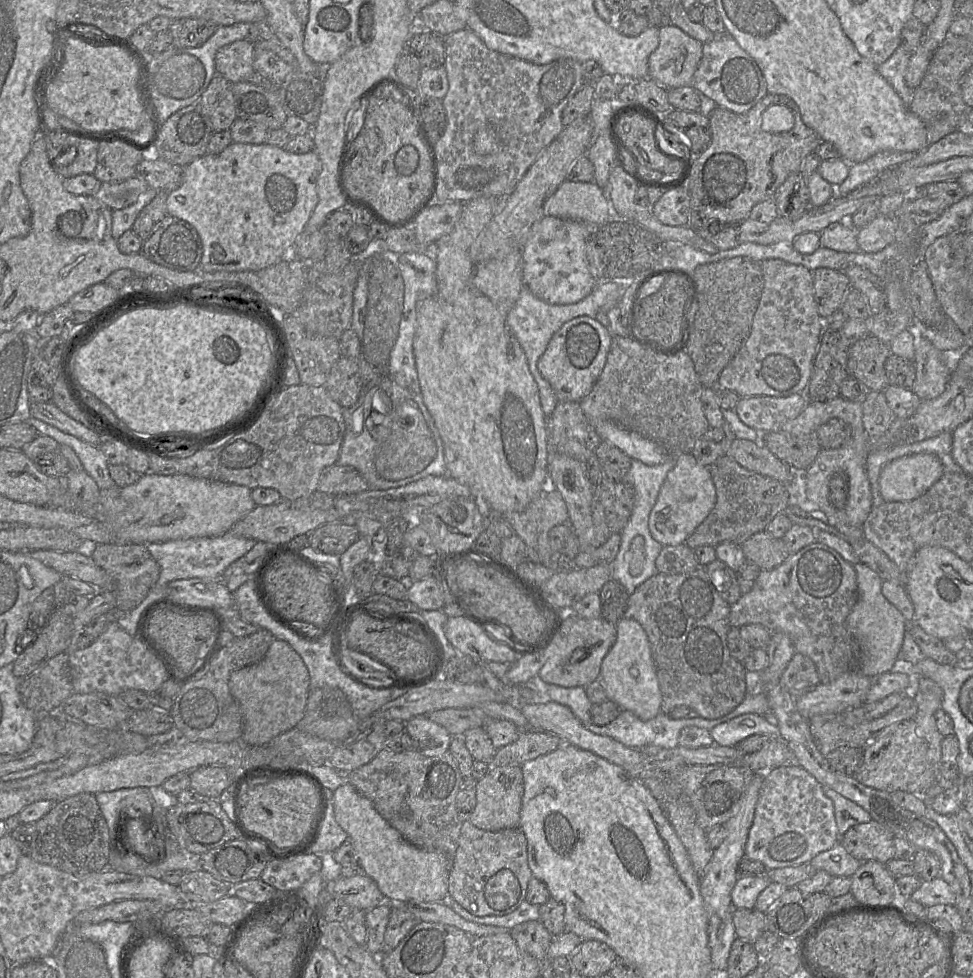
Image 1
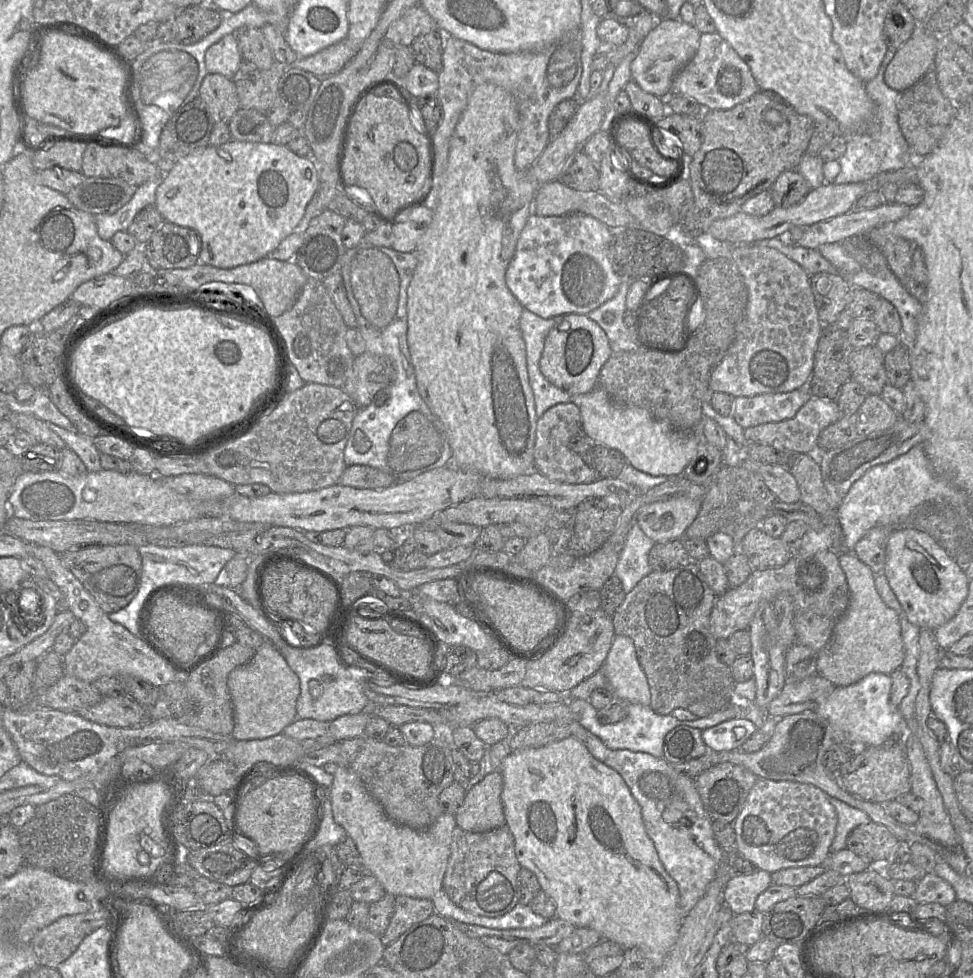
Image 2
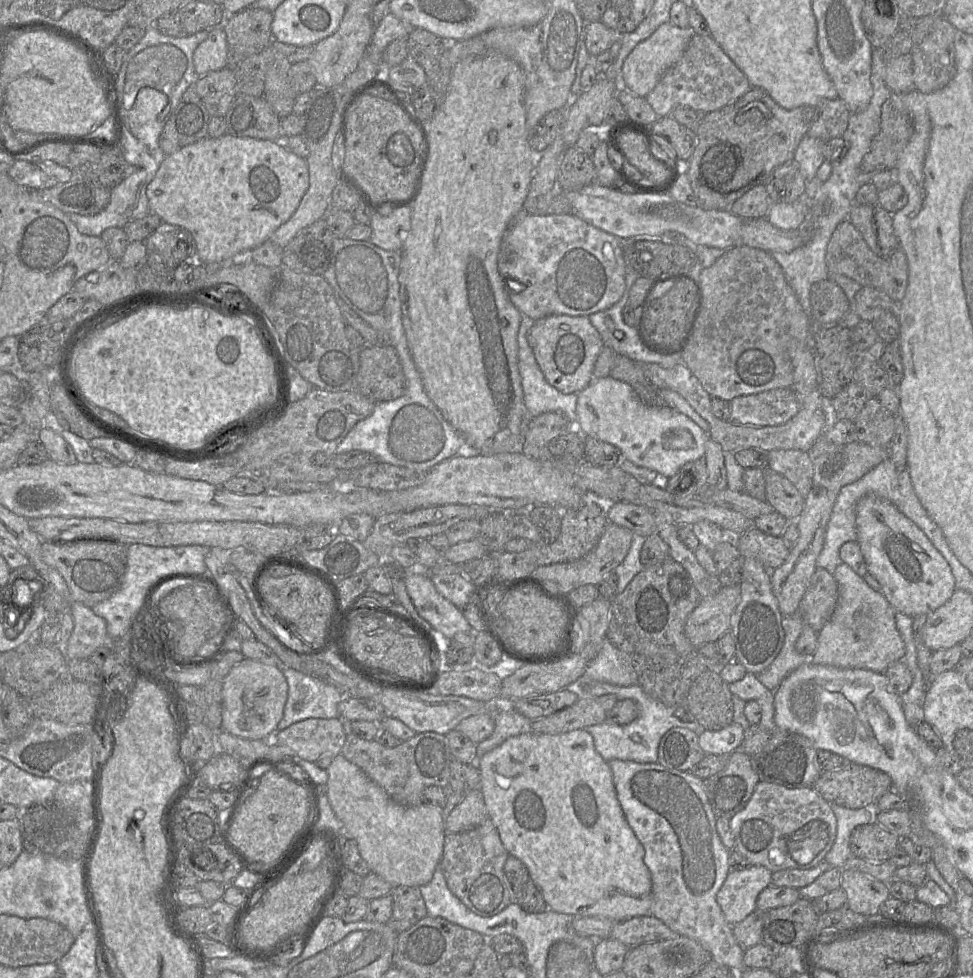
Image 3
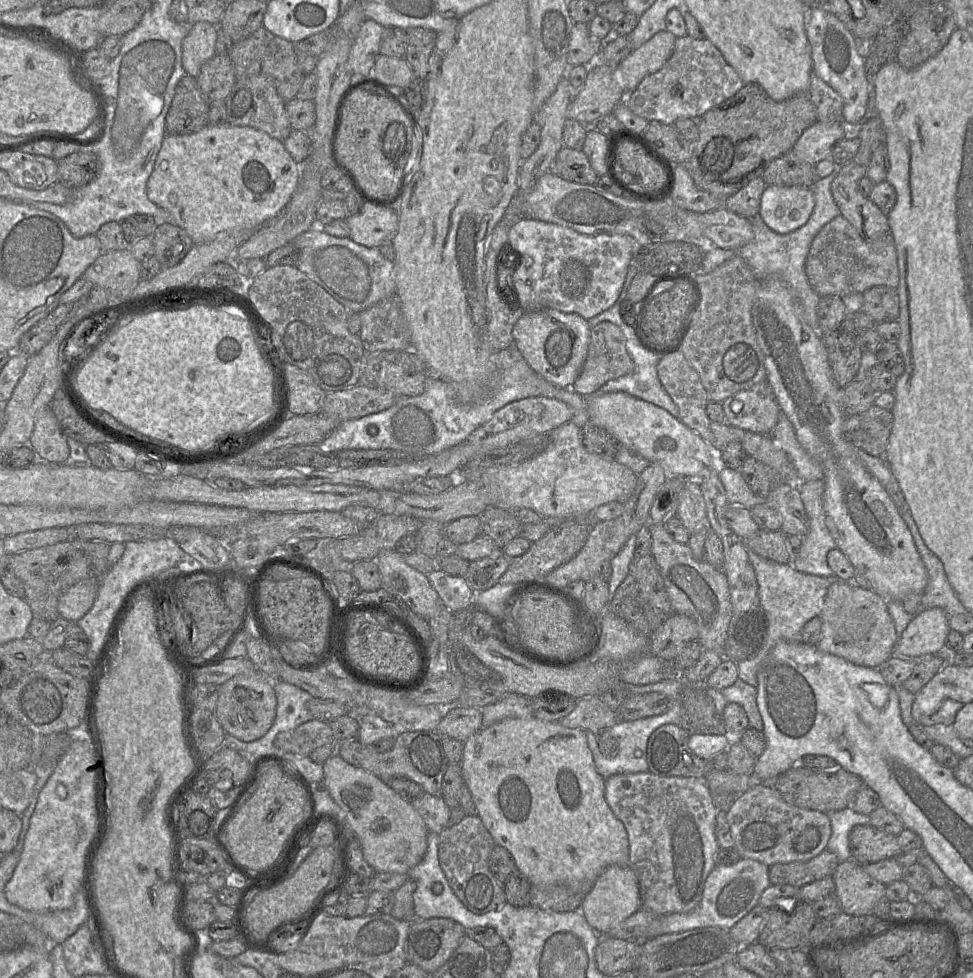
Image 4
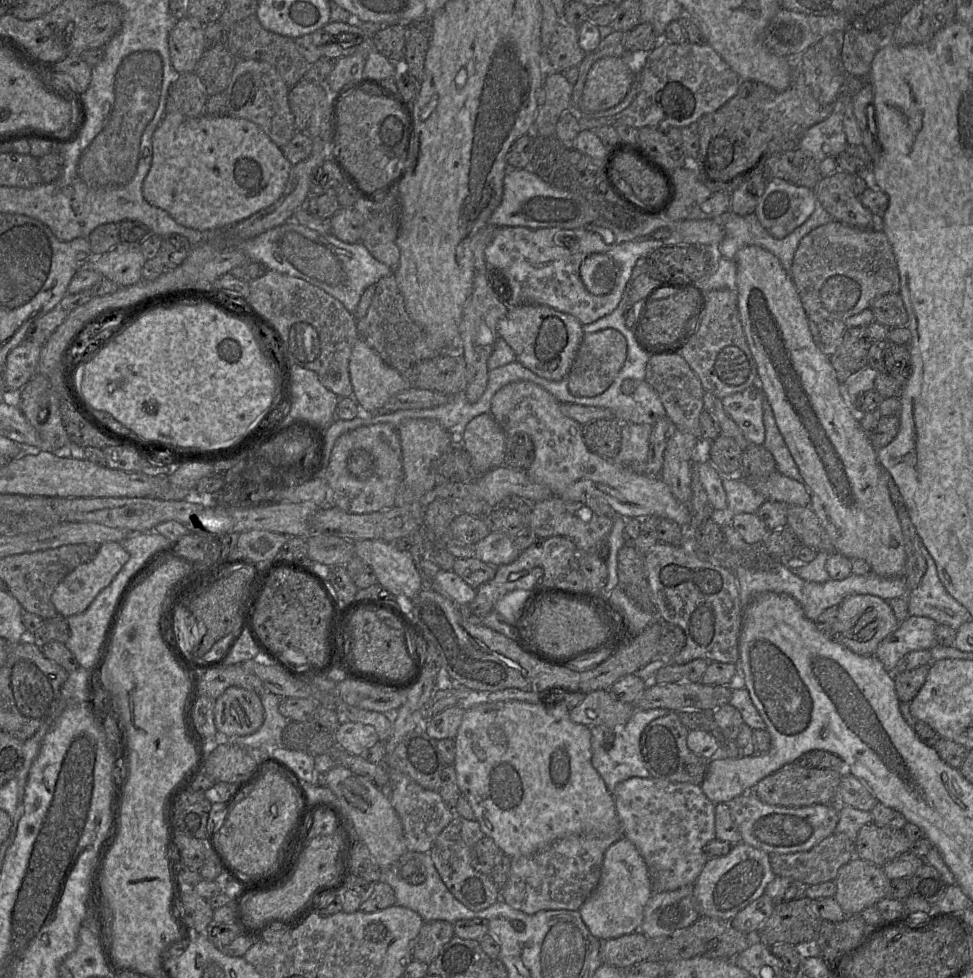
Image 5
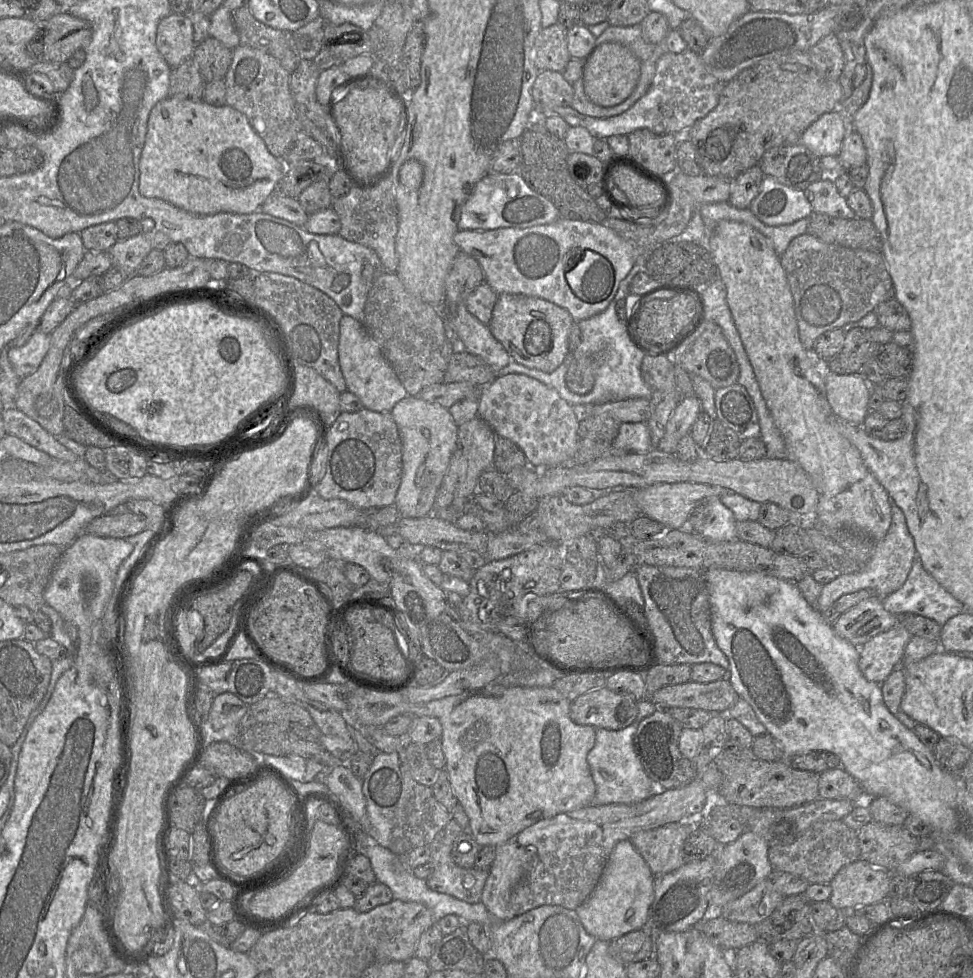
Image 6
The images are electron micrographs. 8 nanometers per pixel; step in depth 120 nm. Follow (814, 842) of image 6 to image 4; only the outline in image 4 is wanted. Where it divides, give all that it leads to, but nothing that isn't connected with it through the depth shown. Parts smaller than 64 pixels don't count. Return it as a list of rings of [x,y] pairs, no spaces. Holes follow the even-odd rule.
[[[825,849],[806,862],[790,862],[769,866],[769,882],[772,885],[791,885],[801,888],[813,881],[832,876],[839,863],[836,854]]]

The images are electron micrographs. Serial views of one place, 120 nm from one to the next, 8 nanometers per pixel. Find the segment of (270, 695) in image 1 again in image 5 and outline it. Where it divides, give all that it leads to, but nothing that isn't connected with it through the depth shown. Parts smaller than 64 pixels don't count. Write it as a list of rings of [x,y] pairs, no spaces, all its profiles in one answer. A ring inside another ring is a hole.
[[[231,686],[215,699],[214,722],[220,739],[252,734],[263,721],[260,696],[252,690]]]

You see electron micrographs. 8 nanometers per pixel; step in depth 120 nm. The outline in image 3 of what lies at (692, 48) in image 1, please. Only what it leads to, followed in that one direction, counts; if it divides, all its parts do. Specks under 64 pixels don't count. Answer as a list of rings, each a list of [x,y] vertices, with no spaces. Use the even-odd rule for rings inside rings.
[[[671,23],[662,24],[650,37],[640,42],[623,62],[622,87],[637,96],[646,97],[663,74],[679,61],[693,35],[695,33],[690,27],[681,29]]]

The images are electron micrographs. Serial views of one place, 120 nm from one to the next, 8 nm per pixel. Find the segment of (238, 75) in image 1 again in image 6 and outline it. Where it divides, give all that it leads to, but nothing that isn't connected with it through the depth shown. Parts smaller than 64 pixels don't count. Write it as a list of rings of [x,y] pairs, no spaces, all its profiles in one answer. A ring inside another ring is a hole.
[[[190,14],[164,17],[157,27],[156,46],[172,69],[191,58],[196,44]]]

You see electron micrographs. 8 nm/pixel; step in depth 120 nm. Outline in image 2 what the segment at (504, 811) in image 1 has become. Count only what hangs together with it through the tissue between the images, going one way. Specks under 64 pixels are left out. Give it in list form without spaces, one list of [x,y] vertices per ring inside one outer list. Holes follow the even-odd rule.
[[[496,770],[471,787],[454,815],[456,825],[469,832],[487,832],[505,825],[501,801],[503,778]]]

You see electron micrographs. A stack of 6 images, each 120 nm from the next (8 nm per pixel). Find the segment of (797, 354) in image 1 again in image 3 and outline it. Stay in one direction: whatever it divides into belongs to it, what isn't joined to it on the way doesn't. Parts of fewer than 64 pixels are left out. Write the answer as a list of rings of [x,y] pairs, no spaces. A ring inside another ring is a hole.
[[[745,245],[730,248],[712,266],[703,268],[697,281],[702,290],[701,308],[680,361],[696,376],[707,393],[711,397],[731,401],[738,396],[770,389],[791,388],[793,367],[788,343],[791,340],[811,340],[814,323],[771,253]]]

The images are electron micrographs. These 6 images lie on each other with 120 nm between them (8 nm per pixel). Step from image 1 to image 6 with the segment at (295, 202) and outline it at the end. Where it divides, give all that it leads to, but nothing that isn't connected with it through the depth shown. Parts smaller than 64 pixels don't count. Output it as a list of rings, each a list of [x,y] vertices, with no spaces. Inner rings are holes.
[[[166,97],[150,111],[139,162],[139,192],[162,199],[194,215],[219,212],[250,214],[274,191],[285,172],[285,164],[267,149],[247,117],[231,106],[212,106],[203,100]]]

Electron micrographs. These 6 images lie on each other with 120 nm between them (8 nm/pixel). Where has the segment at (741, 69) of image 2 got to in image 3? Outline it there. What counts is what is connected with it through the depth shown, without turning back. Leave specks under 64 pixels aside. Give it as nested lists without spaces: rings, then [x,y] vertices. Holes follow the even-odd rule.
[[[695,34],[679,61],[663,74],[645,99],[659,117],[669,115],[678,106],[709,113],[742,97],[751,88],[744,73],[710,35]]]

